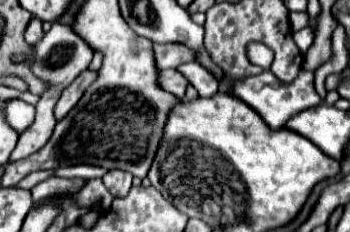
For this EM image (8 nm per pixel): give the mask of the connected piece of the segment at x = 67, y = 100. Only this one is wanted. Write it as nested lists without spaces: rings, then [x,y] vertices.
[[[85,70],[85,72],[81,72],[81,74],[71,82],[69,88],[63,90],[63,94],[61,94],[61,98],[59,98],[57,106],[55,106],[55,116],[57,116],[57,120],[61,120],[61,118],[67,116],[67,112],[79,102],[79,98],[85,94],[85,90],[87,90],[95,80],[97,80],[97,70]]]

